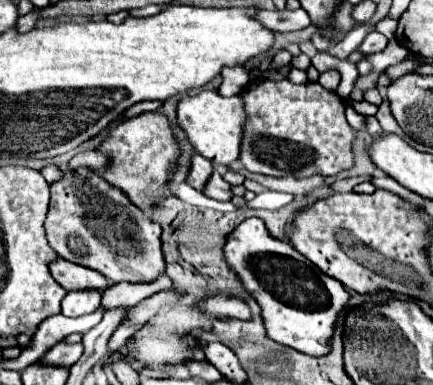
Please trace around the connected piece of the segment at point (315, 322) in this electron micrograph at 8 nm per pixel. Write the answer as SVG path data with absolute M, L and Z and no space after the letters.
M247 218L241 222L233 234L225 240L223 246L223 258L229 264L229 268L239 276L243 282L245 290L257 300L265 324L265 332L269 338L273 338L279 344L285 344L289 348L295 348L303 354L313 354L313 356L323 356L329 352L329 338L333 334L333 326L337 320L337 314L349 306L349 294L345 286L321 270L313 266L305 256L301 256L289 242L283 242L279 238L273 238L269 230L265 228L263 220L259 218Z

